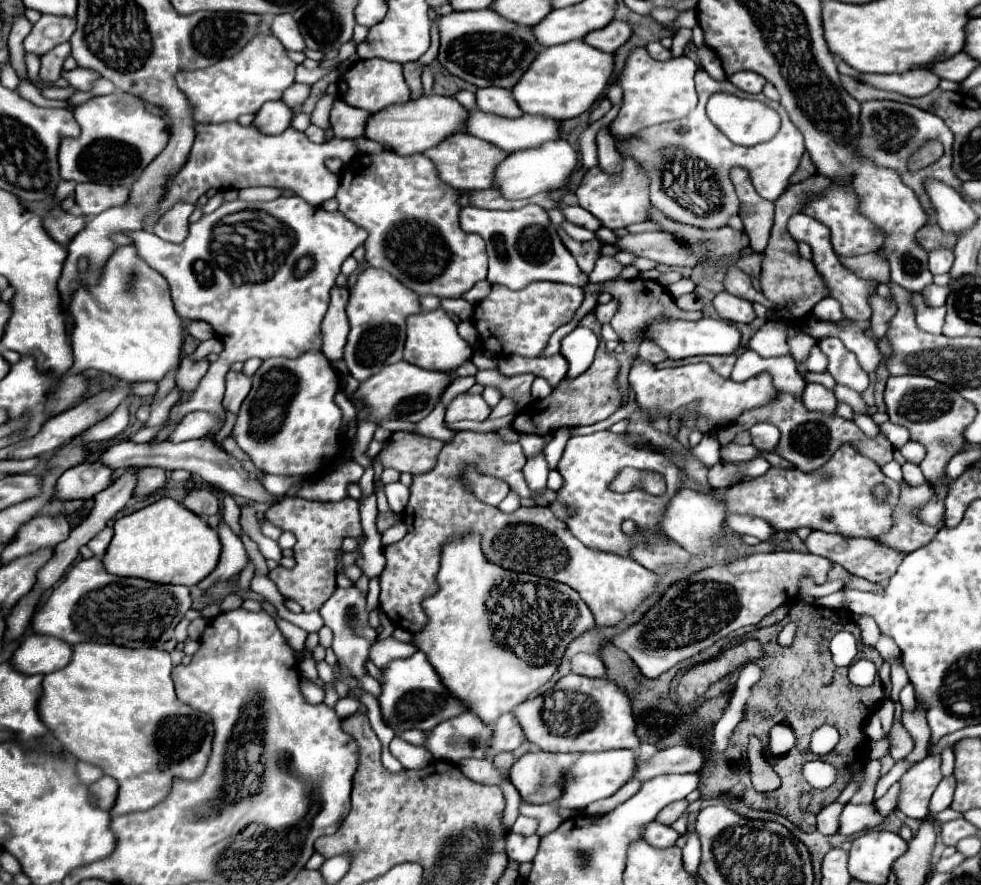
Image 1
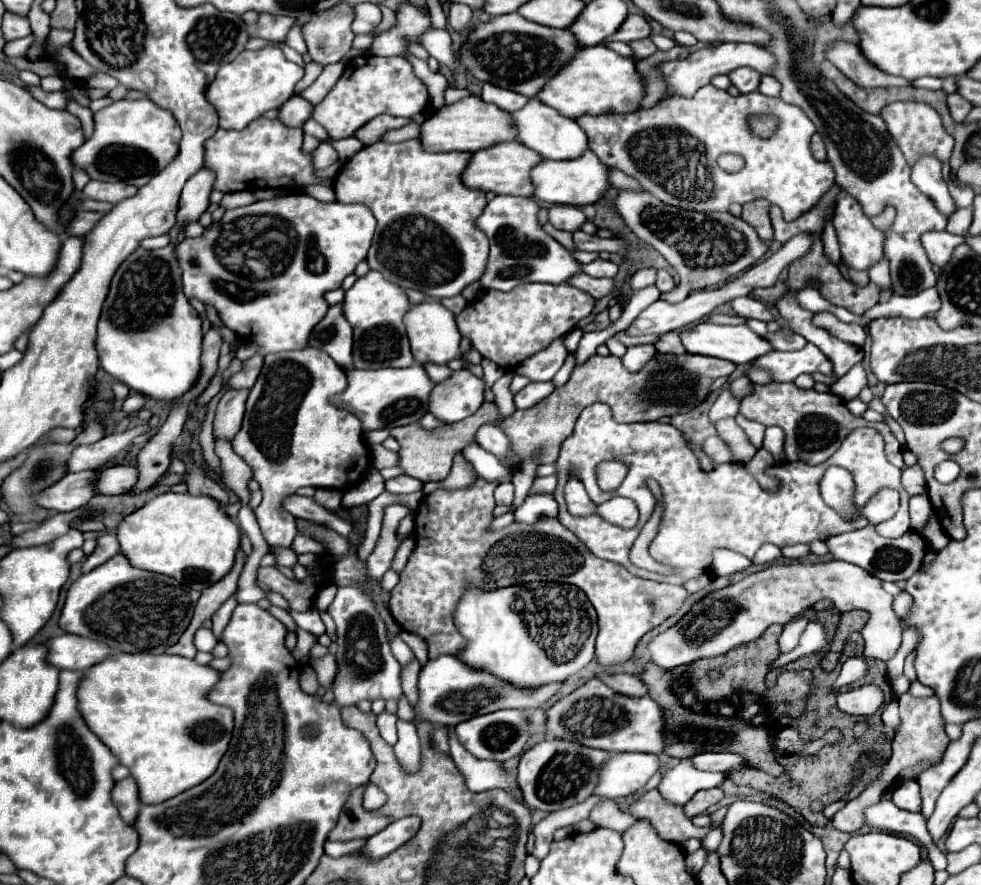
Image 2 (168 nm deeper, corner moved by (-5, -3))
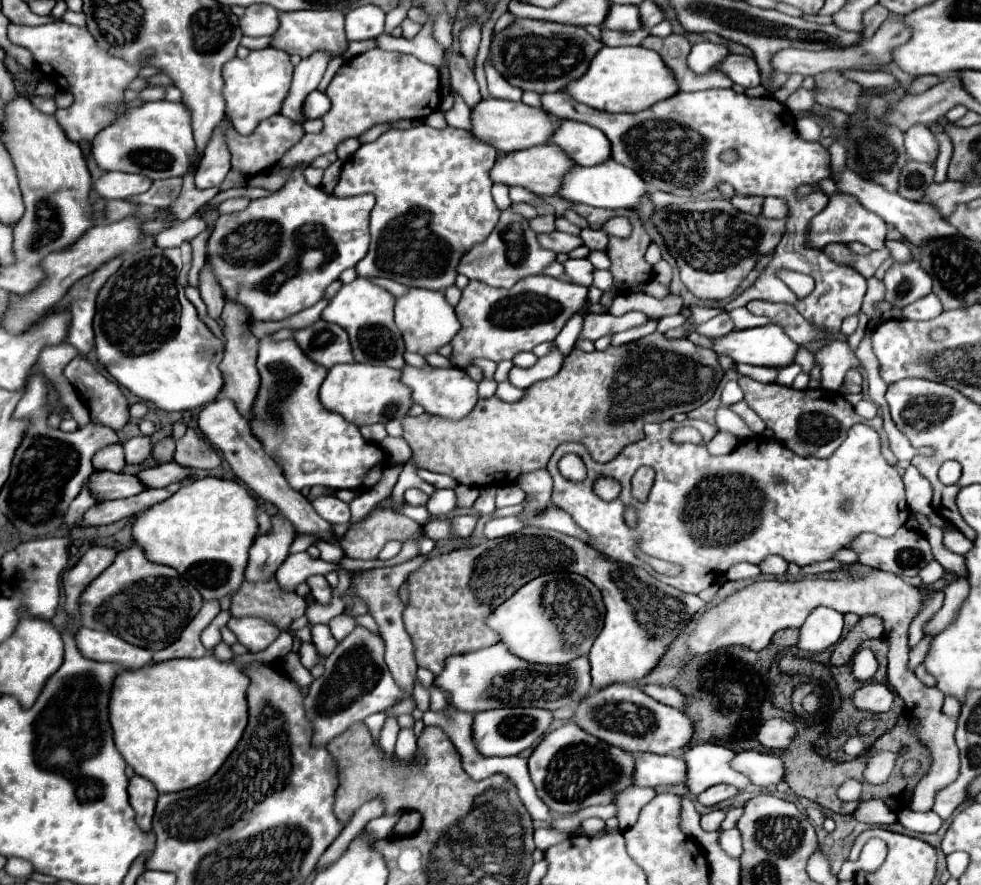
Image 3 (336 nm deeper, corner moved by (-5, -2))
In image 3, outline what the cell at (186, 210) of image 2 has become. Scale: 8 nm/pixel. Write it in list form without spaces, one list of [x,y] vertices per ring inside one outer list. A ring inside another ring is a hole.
[[[224,117],[222,123],[214,129],[214,135],[204,151],[204,157],[200,161],[200,167],[196,171],[196,187],[198,189],[208,189],[208,187],[216,187],[222,185],[224,177],[230,171],[230,153],[226,149],[224,143],[224,135],[222,131],[228,127],[228,119]]]

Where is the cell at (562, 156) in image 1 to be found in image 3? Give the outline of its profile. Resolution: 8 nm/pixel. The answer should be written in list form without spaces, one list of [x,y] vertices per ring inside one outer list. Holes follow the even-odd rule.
[[[608,159],[608,161],[594,165],[594,167],[574,165],[562,177],[562,185],[560,185],[558,195],[570,203],[586,203],[592,207],[620,209],[620,207],[634,207],[640,201],[640,197],[646,195],[646,191],[648,191],[648,187],[644,185],[644,181],[640,181],[640,175],[634,169]]]

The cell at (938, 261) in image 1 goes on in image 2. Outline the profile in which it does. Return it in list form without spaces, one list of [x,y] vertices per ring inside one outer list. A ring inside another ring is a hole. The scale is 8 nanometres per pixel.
[[[926,232],[920,236],[920,242],[928,254],[928,260],[936,266],[944,266],[950,256],[952,250],[964,242],[964,236],[956,236],[950,232]]]

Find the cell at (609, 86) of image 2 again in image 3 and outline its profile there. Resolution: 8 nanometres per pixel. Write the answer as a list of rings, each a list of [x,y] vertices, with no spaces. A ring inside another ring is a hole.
[[[602,47],[590,61],[588,71],[570,81],[564,89],[574,101],[606,113],[638,113],[678,91],[672,71],[658,53],[644,47]]]

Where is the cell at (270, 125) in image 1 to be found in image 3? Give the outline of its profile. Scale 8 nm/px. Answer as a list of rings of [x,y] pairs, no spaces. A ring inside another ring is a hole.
[[[314,91],[314,93],[310,93],[310,95],[306,97],[302,113],[304,113],[306,119],[318,119],[318,117],[322,117],[328,109],[330,109],[328,97],[326,97],[324,93],[320,93],[320,91]]]

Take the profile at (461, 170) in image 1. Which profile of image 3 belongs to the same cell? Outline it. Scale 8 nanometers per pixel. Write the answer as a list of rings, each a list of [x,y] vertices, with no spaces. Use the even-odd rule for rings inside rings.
[[[544,143],[544,145],[536,145],[530,149],[522,149],[522,151],[512,151],[496,159],[490,171],[490,179],[494,183],[502,183],[508,187],[524,187],[540,197],[556,195],[556,189],[560,189],[560,177],[564,175],[564,169],[568,169],[568,165],[574,165],[574,161],[568,155],[556,149],[556,145]]]

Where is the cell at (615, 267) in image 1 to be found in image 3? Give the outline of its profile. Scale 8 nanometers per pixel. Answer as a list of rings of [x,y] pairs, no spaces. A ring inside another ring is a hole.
[[[568,259],[564,263],[566,269],[566,281],[570,283],[580,283],[584,287],[592,285],[592,275],[594,275],[594,265],[588,259]]]

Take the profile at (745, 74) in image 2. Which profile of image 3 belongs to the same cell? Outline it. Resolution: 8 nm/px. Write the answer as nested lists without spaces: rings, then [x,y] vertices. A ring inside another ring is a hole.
[[[732,55],[728,61],[724,61],[722,71],[738,85],[746,87],[756,87],[760,85],[760,71],[754,61],[754,57],[748,55]]]

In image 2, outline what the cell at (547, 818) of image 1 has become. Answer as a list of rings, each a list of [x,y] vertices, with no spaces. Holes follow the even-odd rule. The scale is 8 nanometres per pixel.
[[[446,726],[446,730],[448,730],[450,756],[452,756],[454,764],[458,766],[460,774],[464,776],[466,786],[472,792],[482,792],[482,790],[490,790],[490,788],[502,788],[502,790],[510,792],[516,800],[520,800],[520,792],[518,790],[514,792],[516,778],[502,772],[502,764],[474,758],[472,754],[468,754],[468,750],[464,750],[464,746],[460,746],[454,728]]]

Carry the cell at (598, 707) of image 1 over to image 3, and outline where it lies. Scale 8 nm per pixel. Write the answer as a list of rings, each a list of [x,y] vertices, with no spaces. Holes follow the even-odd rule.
[[[614,683],[598,689],[576,705],[572,721],[586,733],[628,753],[638,751],[670,754],[674,749],[686,747],[692,737],[692,721],[680,709],[658,703],[636,685]]]

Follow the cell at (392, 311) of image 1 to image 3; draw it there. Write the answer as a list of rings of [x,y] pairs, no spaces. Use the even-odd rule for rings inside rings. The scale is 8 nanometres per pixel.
[[[356,277],[352,283],[344,285],[336,297],[330,299],[328,307],[322,311],[322,319],[338,323],[350,335],[354,359],[358,363],[370,365],[386,365],[394,369],[402,369],[404,361],[404,341],[400,331],[394,325],[394,303],[396,297],[388,293],[384,287],[372,283],[368,277]]]

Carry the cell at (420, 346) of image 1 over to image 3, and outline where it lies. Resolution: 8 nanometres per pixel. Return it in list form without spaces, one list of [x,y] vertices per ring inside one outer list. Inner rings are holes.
[[[410,289],[404,297],[396,299],[396,327],[402,333],[402,339],[406,343],[406,351],[430,355],[438,353],[440,347],[448,345],[452,337],[460,331],[460,321],[456,319],[454,309],[446,303],[442,291],[428,291],[428,289]]]

